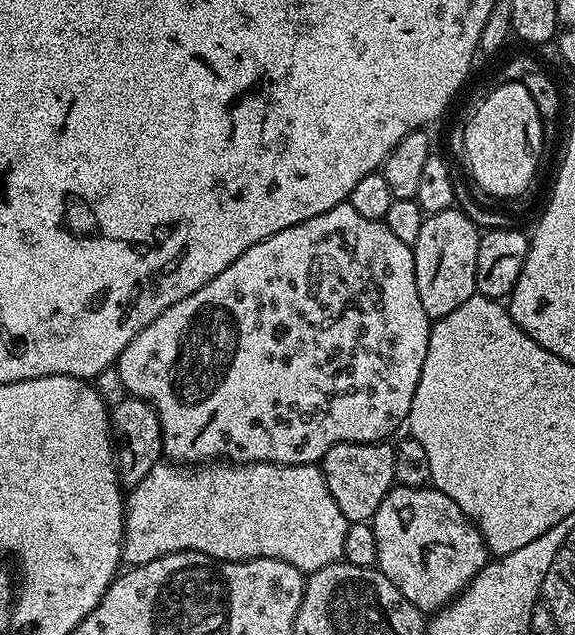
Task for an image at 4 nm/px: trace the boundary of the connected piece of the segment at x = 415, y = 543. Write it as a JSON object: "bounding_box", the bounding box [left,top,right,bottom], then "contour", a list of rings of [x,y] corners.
{"bounding_box":[373,483,489,607],"contour":[[[396,483],[381,499],[373,518],[377,565],[416,605],[442,607],[484,569],[489,545],[454,498],[438,487],[427,487],[423,483]]]}

